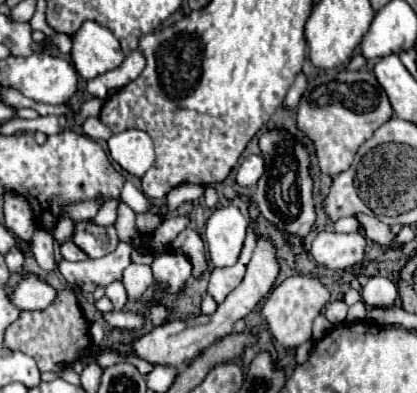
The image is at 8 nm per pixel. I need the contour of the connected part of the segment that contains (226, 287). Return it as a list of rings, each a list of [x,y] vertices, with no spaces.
[[[248,228],[248,236],[246,236],[246,242],[244,242],[244,248],[242,248],[242,254],[240,254],[238,262],[236,262],[234,266],[228,266],[228,268],[210,270],[208,292],[212,294],[212,298],[214,298],[218,304],[242,282],[254,246],[256,246],[256,232],[254,232],[252,228]]]

